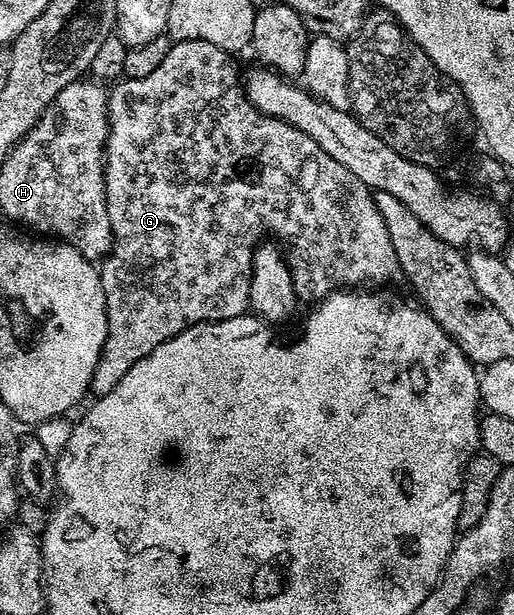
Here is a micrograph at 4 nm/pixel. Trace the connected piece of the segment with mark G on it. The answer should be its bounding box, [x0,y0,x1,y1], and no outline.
[90,40,399,396]

